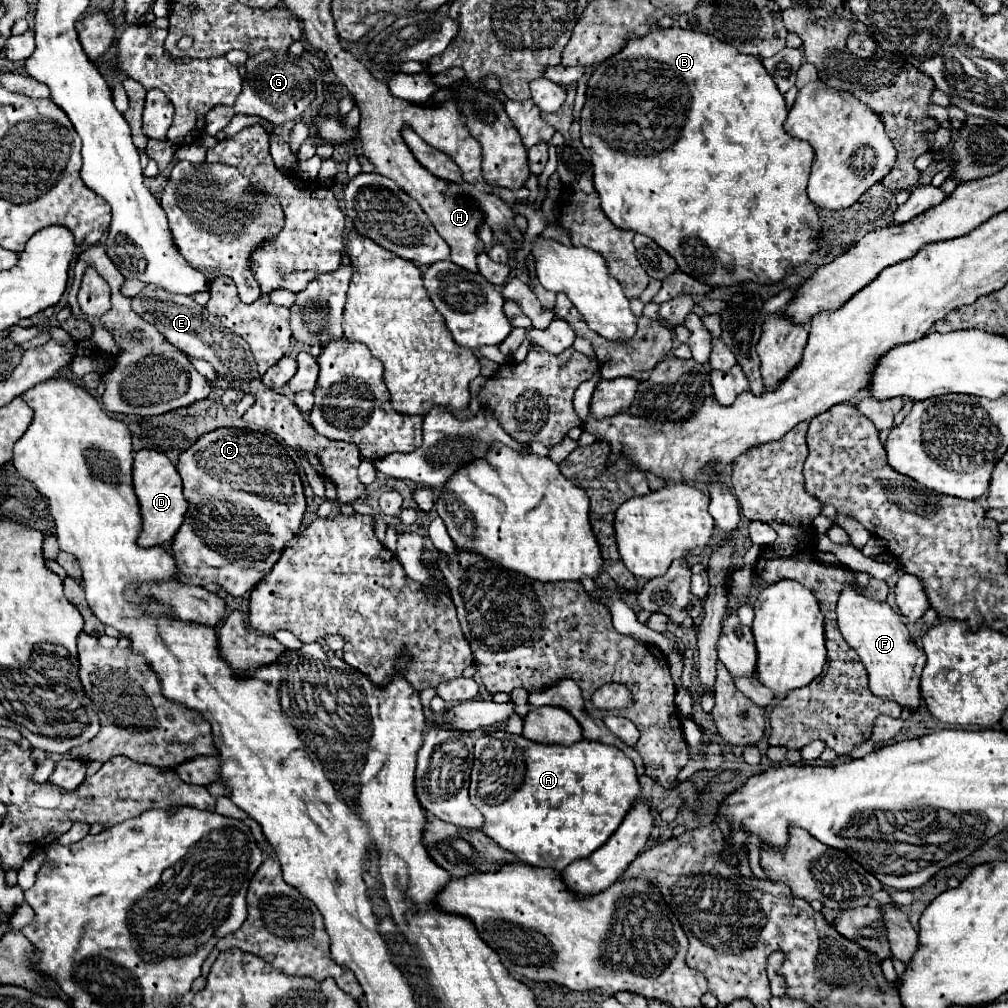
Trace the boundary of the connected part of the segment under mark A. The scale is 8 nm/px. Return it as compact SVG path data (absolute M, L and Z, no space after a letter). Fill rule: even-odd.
M492 732L492 734L484 734L482 738L478 738L478 742L474 746L474 766L472 766L472 776L470 776L470 800L472 800L472 804L486 818L484 832L486 832L488 838L492 838L494 842L498 842L504 850L512 852L520 862L530 864L530 866L550 866L554 870L564 870L570 862L590 856L594 850L598 850L614 834L614 830L624 820L626 812L634 806L638 794L640 794L640 784L638 784L638 778L636 778L636 770L634 770L632 760L624 752L620 752L618 748L606 746L602 742L580 740L580 742L572 744L572 746L536 744L536 742L526 740L524 736L514 736L514 734L508 734L508 732ZM506 798L510 798L510 804L502 804Z

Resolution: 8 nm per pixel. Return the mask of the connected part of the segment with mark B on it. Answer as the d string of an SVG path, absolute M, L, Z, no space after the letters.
M672 26L654 28L650 34L642 38L632 38L622 52L614 54L594 70L590 78L590 88L586 92L586 104L582 110L582 120L586 122L586 130L590 132L590 150L594 154L594 188L600 194L602 212L616 228L632 230L654 240L676 260L682 272L712 288L734 286L752 280L756 284L780 282L786 276L786 268L780 264L782 258L788 258L792 266L804 264L814 250L814 242L818 240L818 226L814 224L814 218L818 218L818 206L806 194L814 150L808 142L792 138L784 132L782 124L786 120L786 114L788 108L784 96L774 86L774 80L766 74L762 62L754 56L738 52L734 46L716 40L714 36L690 30L686 32L682 28Z

